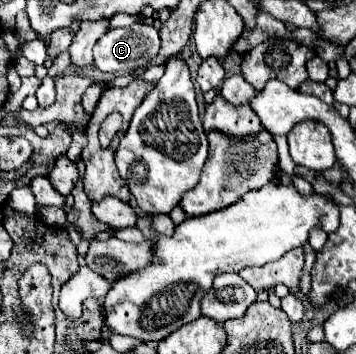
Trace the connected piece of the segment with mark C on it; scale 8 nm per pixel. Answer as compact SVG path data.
M132 24L132 26L126 26L126 28L112 28L112 30L108 30L108 34L104 34L96 42L96 46L94 46L94 64L102 72L112 72L112 74L132 72L140 66L146 66L152 58L156 58L158 48L160 48L160 34L154 26Z

